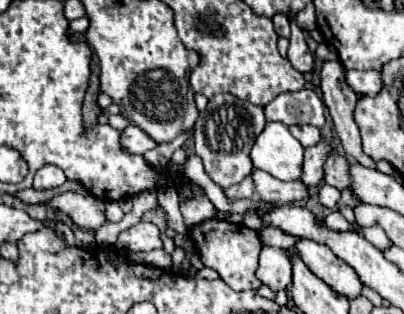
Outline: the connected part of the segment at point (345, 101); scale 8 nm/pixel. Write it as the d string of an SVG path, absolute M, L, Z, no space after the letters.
M329 61L323 65L323 69L321 69L323 101L329 109L329 115L335 123L337 135L343 143L347 157L361 163L363 167L377 169L375 161L361 151L361 135L359 135L359 127L353 119L355 103L359 97L355 93L351 93L351 89L347 89L347 83L343 81L343 73L345 73L345 69L339 61Z

